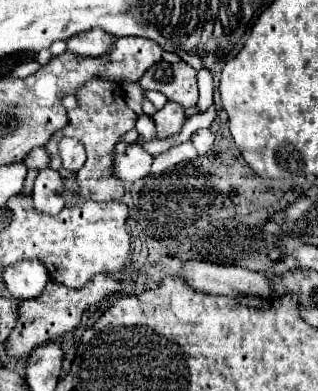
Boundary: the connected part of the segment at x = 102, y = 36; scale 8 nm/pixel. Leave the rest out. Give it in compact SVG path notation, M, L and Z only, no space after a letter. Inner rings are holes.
M84 31L78 33L74 37L70 37L68 41L68 51L80 55L80 57L98 57L104 55L106 51L110 51L116 43L116 39L112 35L106 35L106 31Z

